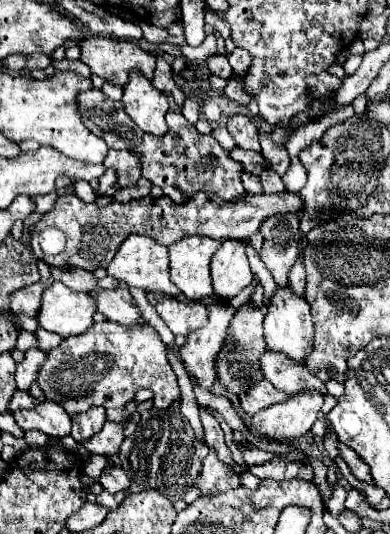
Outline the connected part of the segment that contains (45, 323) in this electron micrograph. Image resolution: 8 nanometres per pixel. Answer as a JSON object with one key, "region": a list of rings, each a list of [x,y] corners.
{"region":[[[54,281],[42,295],[42,313],[38,313],[38,323],[42,329],[58,333],[60,337],[70,337],[86,333],[94,321],[96,303],[88,293],[78,293],[60,281]]]}

